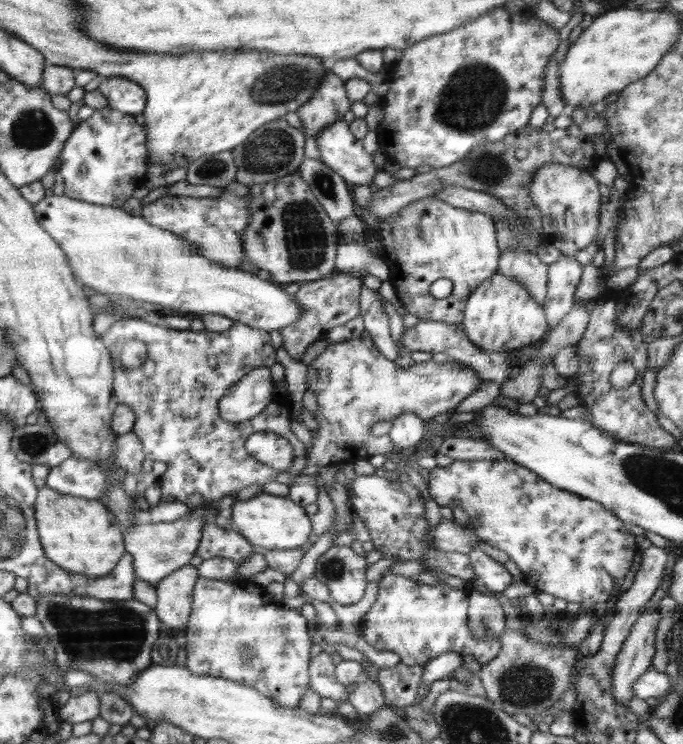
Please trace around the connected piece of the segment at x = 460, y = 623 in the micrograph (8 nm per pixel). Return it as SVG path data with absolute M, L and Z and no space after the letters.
M386 573L378 582L377 600L362 618L360 630L368 645L376 650L391 651L400 655L400 663L407 666L424 667L430 660L446 652L455 652L460 656L473 655L480 664L493 660L500 651L498 640L484 642L477 640L468 628L468 600L474 590L482 590L478 577L464 580L446 576L446 580L431 580L426 578L410 578L394 573Z

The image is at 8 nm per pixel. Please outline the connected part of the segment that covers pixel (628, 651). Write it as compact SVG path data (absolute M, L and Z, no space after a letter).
M648 600L642 613L636 619L636 623L630 632L630 635L626 638L622 649L619 651L616 663L613 669L613 696L617 699L619 704L628 706L630 702L633 702L634 696L631 692L631 686L634 684L634 680L637 680L644 672L653 668L653 658L656 654L656 630L658 630L658 624L660 622L660 603L652 602Z

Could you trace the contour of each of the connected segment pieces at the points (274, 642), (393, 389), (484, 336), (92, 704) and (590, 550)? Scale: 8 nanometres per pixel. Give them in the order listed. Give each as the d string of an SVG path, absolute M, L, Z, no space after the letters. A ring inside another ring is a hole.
M199 577L192 596L192 611L186 625L186 651L188 658L185 668L192 674L207 675L238 684L257 688L279 706L295 708L306 695L310 686L309 661L314 639L309 635L312 624L298 608L280 608L276 604L246 604L246 598L254 590L248 581L226 582L226 580Z
M366 330L356 338L329 343L324 352L307 366L306 374L306 390L314 392L318 403L318 409L314 413L314 420L318 422L318 430L313 432L312 446L306 449L306 457L304 457L306 466L327 466L340 464L345 460L354 463L357 460L370 459L376 454L394 454L397 449L388 435L380 437L370 435L370 428L376 422L384 420L391 424L396 416L414 412L426 424L430 418L455 409L462 400L470 396L482 384L479 373L450 357L442 363L431 360L418 363L407 361L398 364L393 360L388 360L376 348Z
M494 273L490 279L480 284L468 298L461 322L466 337L484 351L519 351L542 340L548 333L548 323L543 305L536 303L527 288L514 278Z
M89 690L80 694L80 696L72 696L59 711L59 718L65 722L80 724L86 720L94 720L99 716L101 694L96 690Z
M486 459L454 461L444 467L437 466L432 468L429 471L428 481L428 493L430 493L430 497L434 499L434 502L438 503L440 506L448 506L448 508L462 508L462 510L468 514L469 524L474 526L474 532L476 532L480 543L486 542L490 544L490 546L495 546L512 557L512 560L517 564L517 567L520 568L520 572L523 574L523 581L526 582L528 586L533 586L535 593L546 592L554 595L555 598L563 598L566 602L578 602L578 604L581 604L582 608L604 605L620 590L626 573L628 573L630 566L632 566L632 560L634 560L634 556L636 556L636 551L638 550L636 535L630 533L629 524L620 520L616 515L608 511L608 509L605 509L599 502L596 502L596 500L590 500L583 496L562 490L561 488L556 488L547 480L540 478L540 476L532 472L529 468L510 459L502 459L499 461Z

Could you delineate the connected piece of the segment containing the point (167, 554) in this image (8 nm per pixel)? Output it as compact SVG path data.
M224 496L220 500L214 500L214 502L208 502L208 504L200 504L200 507L191 509L188 514L178 518L178 520L174 520L174 522L156 522L124 529L123 540L126 553L133 557L135 578L140 578L140 580L155 586L165 576L188 564L195 555L202 536L204 515L212 509L211 506L230 508L235 502L235 496Z

